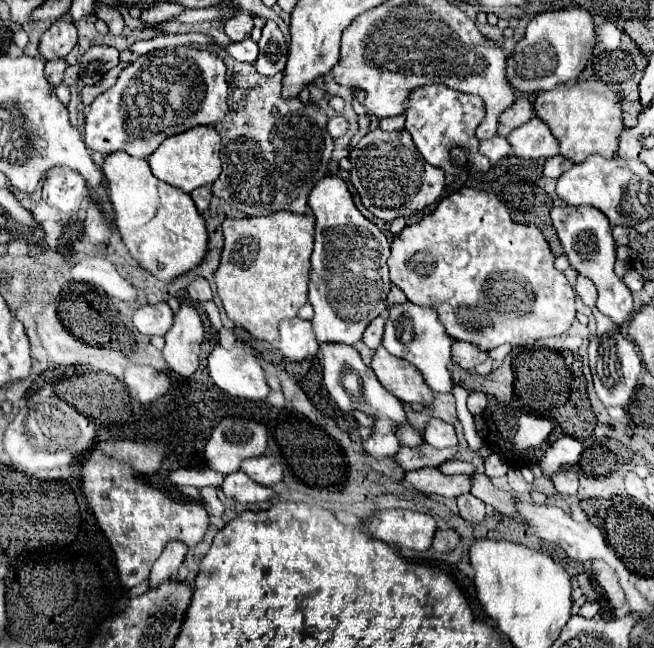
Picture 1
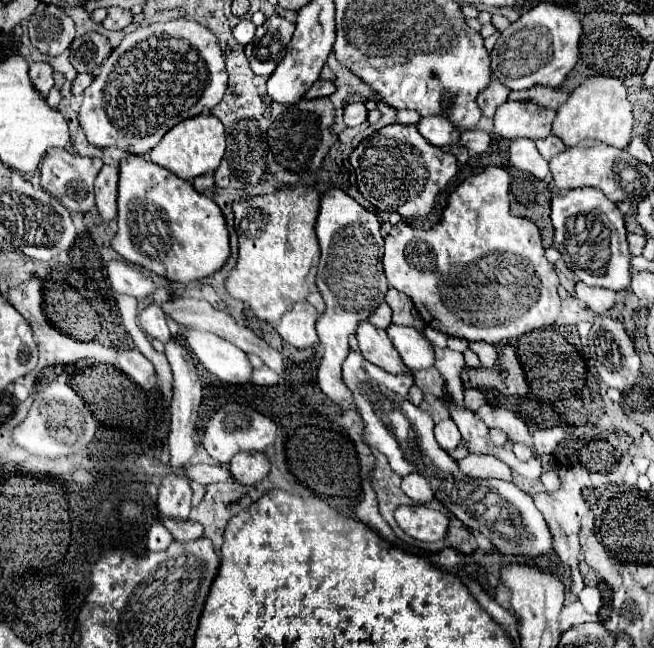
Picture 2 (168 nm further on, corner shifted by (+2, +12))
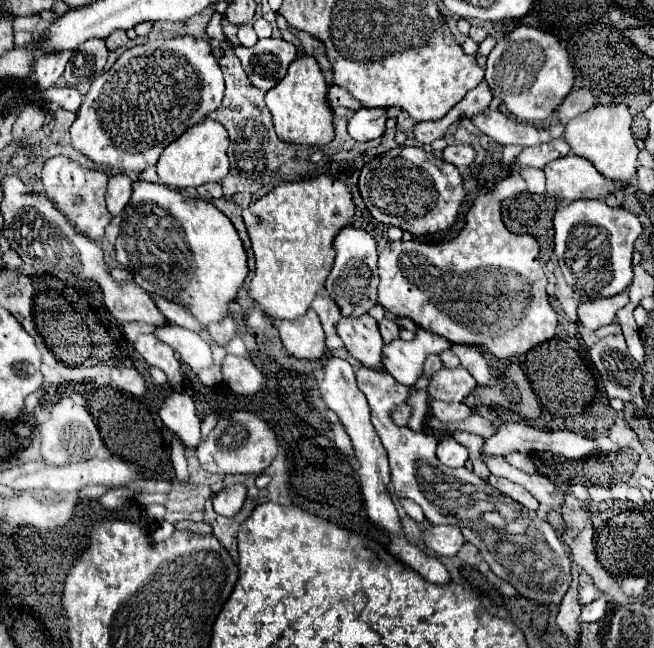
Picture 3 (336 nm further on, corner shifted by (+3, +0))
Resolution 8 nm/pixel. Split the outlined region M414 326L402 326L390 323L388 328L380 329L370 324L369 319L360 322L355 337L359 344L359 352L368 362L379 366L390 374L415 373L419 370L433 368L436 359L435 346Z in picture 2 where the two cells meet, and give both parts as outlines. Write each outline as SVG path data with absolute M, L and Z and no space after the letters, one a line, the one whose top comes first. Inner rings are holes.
M369 319L360 322L355 337L359 344L359 352L368 362L379 366L390 374L411 373L402 362L399 353L391 344L385 329L376 328Z
M390 323L385 328L388 339L394 345L403 364L408 367L411 373L419 370L433 368L436 359L435 346L414 326L402 326Z

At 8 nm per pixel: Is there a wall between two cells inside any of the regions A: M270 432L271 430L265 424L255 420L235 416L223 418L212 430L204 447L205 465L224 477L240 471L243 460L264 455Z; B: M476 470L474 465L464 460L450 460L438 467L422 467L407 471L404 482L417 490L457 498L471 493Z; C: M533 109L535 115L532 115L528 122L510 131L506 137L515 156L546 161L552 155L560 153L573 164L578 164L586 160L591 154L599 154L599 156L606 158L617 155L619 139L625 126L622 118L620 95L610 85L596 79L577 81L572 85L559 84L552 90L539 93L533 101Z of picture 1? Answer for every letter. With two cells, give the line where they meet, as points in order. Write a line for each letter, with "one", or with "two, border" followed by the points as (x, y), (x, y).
A: one
B: two, border (438, 467), (445, 474), (467, 473), (473, 476)
C: two, border (535, 115), (550, 128), (553, 137), (557, 141), (559, 152)

